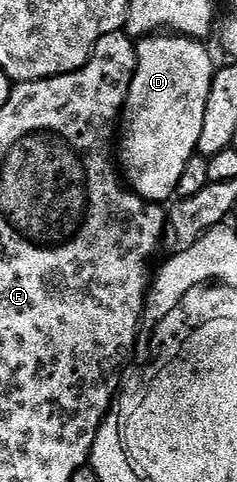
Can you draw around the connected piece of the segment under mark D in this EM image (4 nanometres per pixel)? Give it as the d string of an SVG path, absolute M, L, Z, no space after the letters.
M155 33L137 44L138 64L120 120L120 171L130 190L147 203L162 205L165 199L175 198L185 166L197 152L204 109L216 70L216 63L210 60L205 46L205 42L177 33Z

